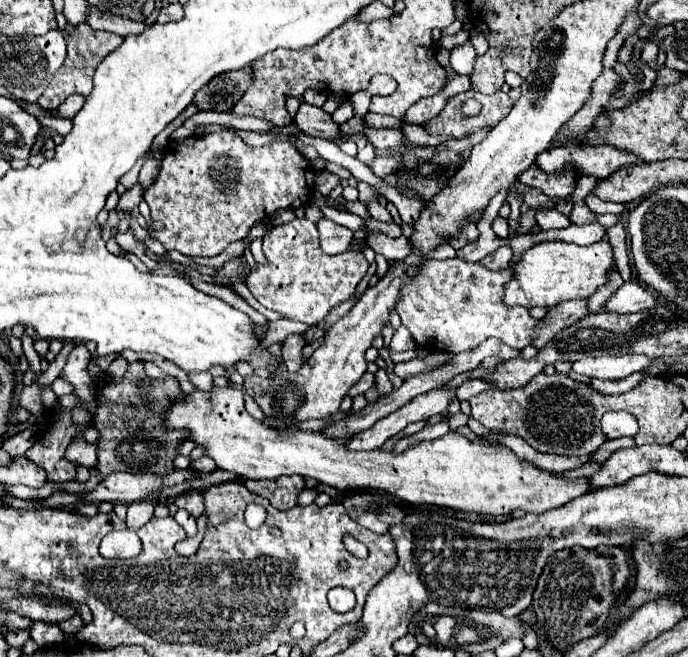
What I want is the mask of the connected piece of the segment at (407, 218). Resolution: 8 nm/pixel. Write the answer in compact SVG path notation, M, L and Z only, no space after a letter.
M383 186L383 196L395 204L395 208L399 210L399 216L403 220L403 224L411 224L419 218L419 212L421 208L425 206L425 202L413 202L413 200L407 200L403 196L397 196L399 192L397 190L387 190L387 186Z

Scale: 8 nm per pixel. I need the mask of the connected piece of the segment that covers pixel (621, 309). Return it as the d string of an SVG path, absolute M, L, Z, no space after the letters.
M625 282L605 304L603 310L617 312L617 314L631 314L641 312L655 306L655 294L651 290L645 290L637 282Z

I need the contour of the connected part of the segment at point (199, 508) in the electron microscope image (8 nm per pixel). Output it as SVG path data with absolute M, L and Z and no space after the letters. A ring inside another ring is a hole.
M187 492L175 498L175 506L187 510L193 518L199 518L203 514L203 494L201 492Z

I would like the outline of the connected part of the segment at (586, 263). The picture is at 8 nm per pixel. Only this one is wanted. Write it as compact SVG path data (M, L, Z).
M601 240L589 246L569 242L541 242L525 250L523 256L511 266L513 278L503 288L503 304L511 306L555 306L565 300L587 298L607 282L607 270L613 266L611 244Z

